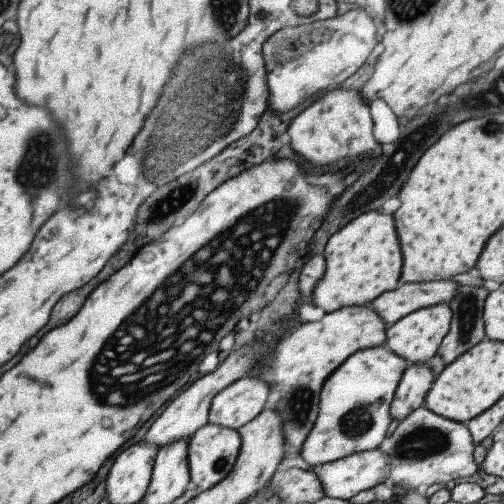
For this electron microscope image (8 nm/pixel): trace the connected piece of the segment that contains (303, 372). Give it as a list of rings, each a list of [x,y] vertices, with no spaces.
[[[368,305],[341,307],[319,321],[290,326],[276,340],[268,358],[254,369],[268,384],[265,409],[275,409],[282,420],[284,444],[300,448],[318,413],[319,393],[325,379],[355,351],[378,347],[386,340],[386,324]]]

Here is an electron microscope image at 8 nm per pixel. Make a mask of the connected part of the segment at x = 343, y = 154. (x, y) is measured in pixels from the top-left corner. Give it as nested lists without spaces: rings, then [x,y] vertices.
[[[332,88],[323,92],[309,106],[299,112],[287,125],[289,146],[317,166],[327,166],[327,162],[353,160],[363,154],[379,154],[379,144],[373,140],[371,117],[359,91]]]

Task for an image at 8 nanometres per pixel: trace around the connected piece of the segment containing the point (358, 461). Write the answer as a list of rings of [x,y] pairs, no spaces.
[[[377,448],[353,453],[311,470],[320,478],[324,496],[348,501],[361,490],[384,483],[388,464],[384,452]]]

